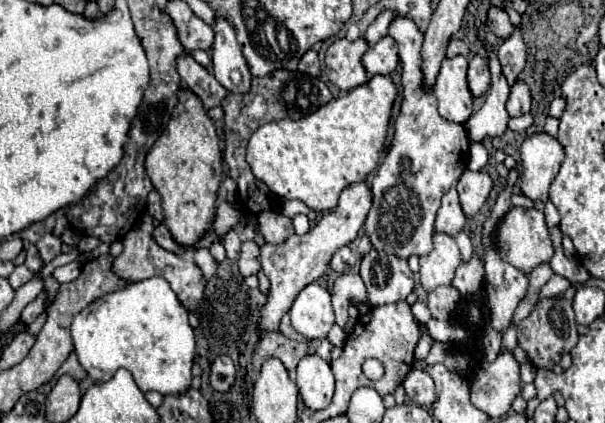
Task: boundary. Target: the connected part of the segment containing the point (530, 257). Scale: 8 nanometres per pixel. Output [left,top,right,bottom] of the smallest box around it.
[494,206,554,274]

